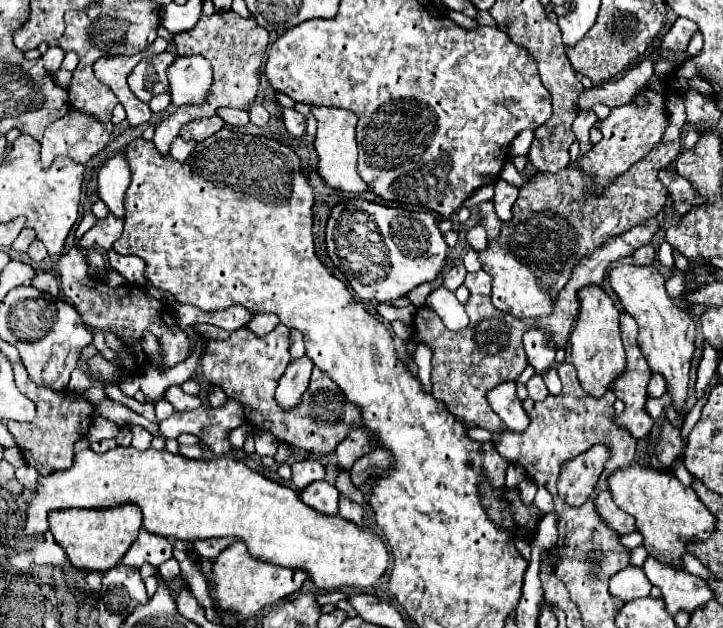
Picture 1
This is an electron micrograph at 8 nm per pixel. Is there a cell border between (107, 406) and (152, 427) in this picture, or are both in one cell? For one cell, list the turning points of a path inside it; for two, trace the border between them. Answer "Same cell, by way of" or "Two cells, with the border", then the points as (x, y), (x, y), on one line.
Same cell, by way of (148, 425)

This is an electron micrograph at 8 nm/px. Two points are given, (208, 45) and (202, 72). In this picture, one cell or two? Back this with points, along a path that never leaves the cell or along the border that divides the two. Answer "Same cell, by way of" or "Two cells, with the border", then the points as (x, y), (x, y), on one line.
Two cells, with the border (177, 56), (201, 55), (210, 62), (213, 73), (212, 86), (203, 103), (200, 103), (200, 105), (189, 104), (178, 107)

